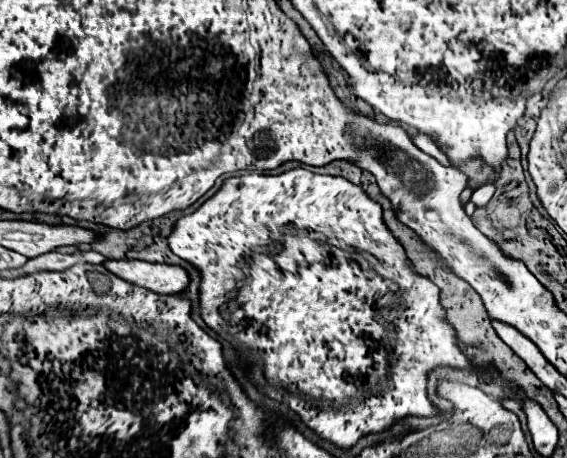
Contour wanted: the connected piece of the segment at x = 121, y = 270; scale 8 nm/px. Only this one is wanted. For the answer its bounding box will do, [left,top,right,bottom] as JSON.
[104,260,188,294]

